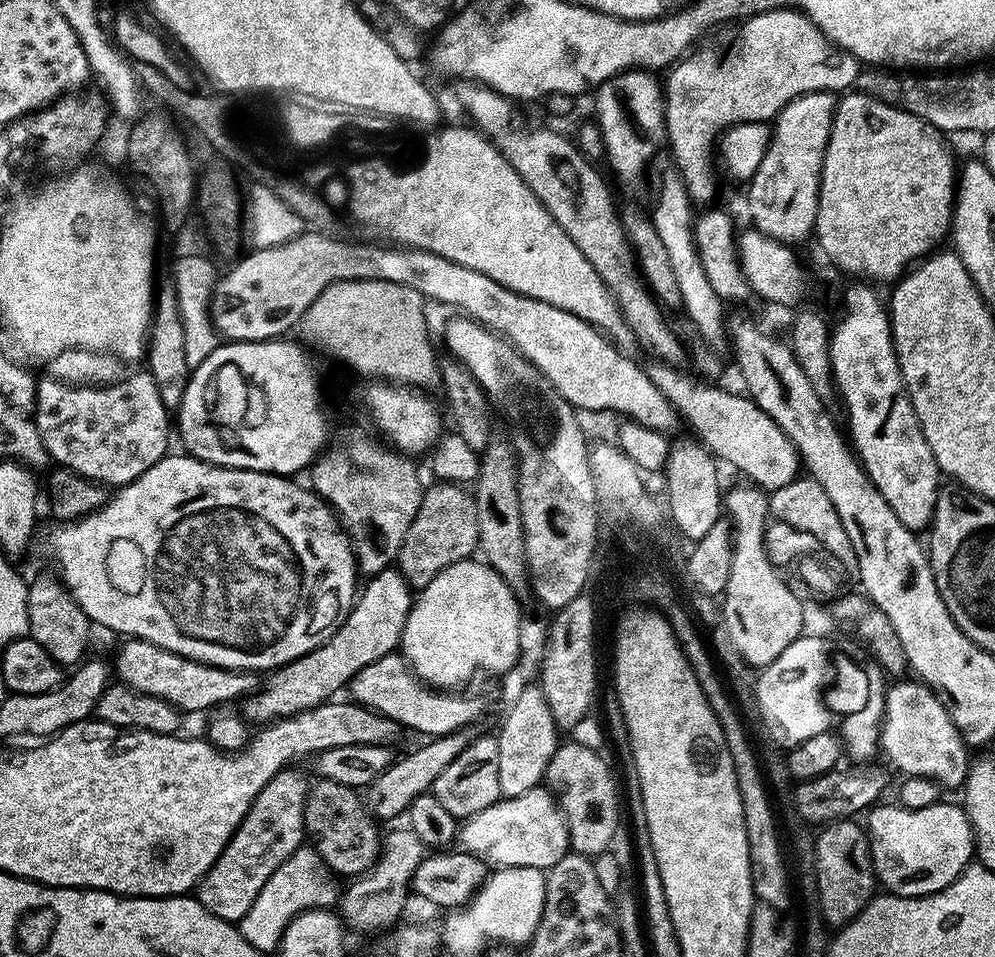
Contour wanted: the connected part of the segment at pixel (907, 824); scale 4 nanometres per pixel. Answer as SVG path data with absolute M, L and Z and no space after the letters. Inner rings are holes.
M941 802L922 810L881 803L867 813L868 845L876 879L893 896L929 896L950 886L973 863L976 835L959 803Z

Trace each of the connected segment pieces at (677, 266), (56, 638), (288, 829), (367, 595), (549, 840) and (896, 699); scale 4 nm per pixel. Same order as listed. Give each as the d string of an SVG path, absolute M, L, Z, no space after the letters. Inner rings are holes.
M671 174L660 184L656 192L656 201L650 207L650 215L654 230L658 230L658 238L666 245L674 275L678 277L678 290L682 290L682 312L692 319L692 324L704 340L705 345L720 350L726 344L725 301L714 294L714 286L706 278L706 270L702 270L700 255L696 249L696 239L692 233L694 223L694 205L688 197L688 191L679 175Z
M59 575L52 576L36 576L30 580L28 584L28 613L30 614L30 626L28 627L31 639L38 642L38 646L42 646L42 650L46 650L46 654L50 654L50 658L54 658L62 666L76 666L85 659L84 651L88 648L88 628L90 629L90 621L88 615L82 610L82 606L78 606L78 602L69 592L68 587L64 585L64 581Z
M299 767L283 768L254 798L246 818L234 830L230 842L218 854L218 862L200 879L194 889L195 899L199 900L210 914L229 922L238 922L254 906L254 898L262 894L262 886L270 882L270 874L286 862L305 843L304 807L310 787Z
M396 566L384 568L367 583L346 619L341 620L336 633L322 647L275 669L263 687L243 701L242 712L249 721L285 720L287 716L331 701L339 688L347 689L351 685L354 674L358 674L362 666L370 666L370 662L378 662L378 658L393 655L400 648L406 618L412 609L413 589L408 587L406 578Z
M544 786L509 800L501 798L486 810L467 817L459 825L458 844L463 851L474 854L479 860L483 860L497 869L538 868L549 870L570 852L568 824L564 821L564 815L560 812L557 797Z
M907 680L893 683L896 685L885 691L879 751L904 776L925 776L936 781L941 789L959 789L968 776L969 745L964 743L962 733L954 726L950 714L946 714L939 698L923 682Z

